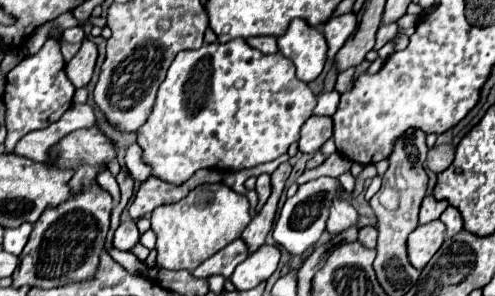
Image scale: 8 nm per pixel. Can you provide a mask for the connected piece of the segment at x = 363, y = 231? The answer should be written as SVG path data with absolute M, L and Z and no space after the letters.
M360 226L358 228L358 242L364 246L364 248L376 248L376 228L374 226Z

